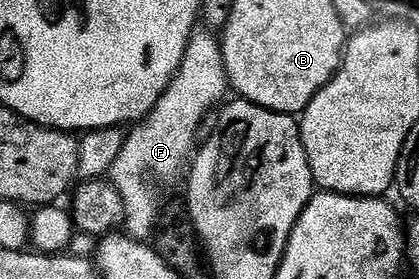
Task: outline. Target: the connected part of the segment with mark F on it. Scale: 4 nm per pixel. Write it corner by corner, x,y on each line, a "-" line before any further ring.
209,30
193,31
189,35
183,62
179,62
179,70
153,109
128,129
123,150
119,150
119,158
115,158
115,166
111,166
107,177
115,190
119,190
119,198
123,198
123,228
133,239
145,242
156,232
163,212
157,201
161,196
157,187
173,184
180,176
182,179
195,152
196,131
200,123
226,99
225,92
229,91
227,66
223,62
218,37

